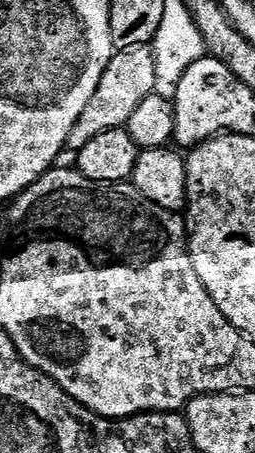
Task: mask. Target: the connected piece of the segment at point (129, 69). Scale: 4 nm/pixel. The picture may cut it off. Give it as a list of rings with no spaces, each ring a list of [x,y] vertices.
[[[125,48],[122,51],[122,54],[121,51],[114,53],[111,64],[101,81],[101,86],[97,89],[89,107],[83,112],[83,116],[77,121],[73,135],[68,140],[70,147],[80,148],[91,140],[95,140],[95,136],[103,132],[124,127],[129,117],[139,108],[139,104],[143,104],[148,94],[158,89],[159,67],[154,55],[145,48],[134,50]]]

